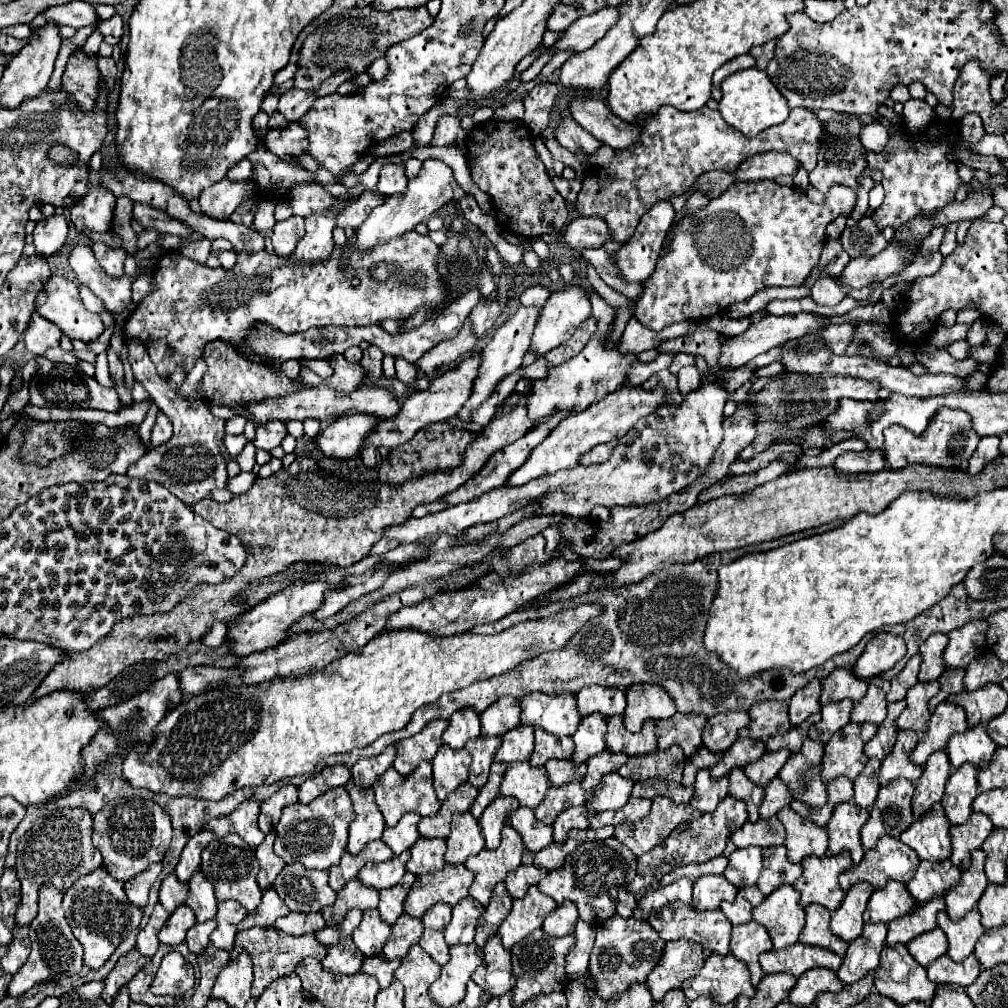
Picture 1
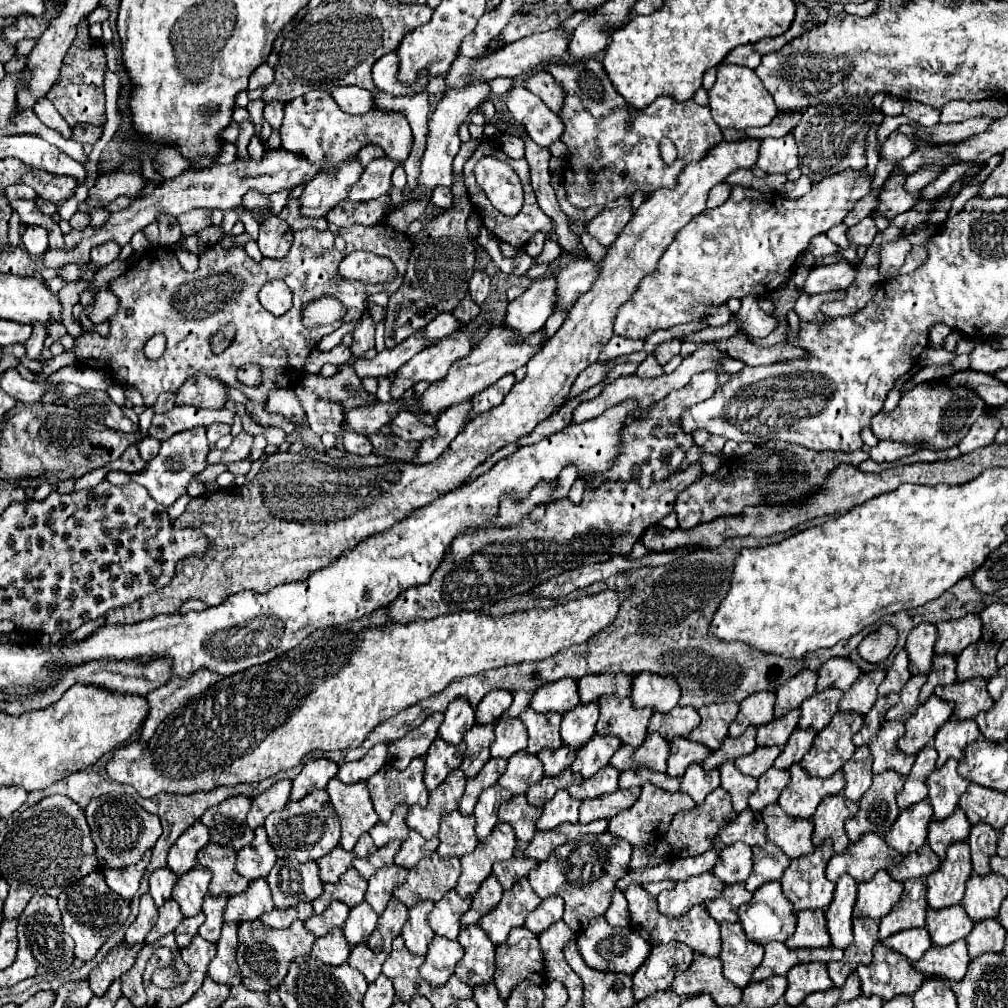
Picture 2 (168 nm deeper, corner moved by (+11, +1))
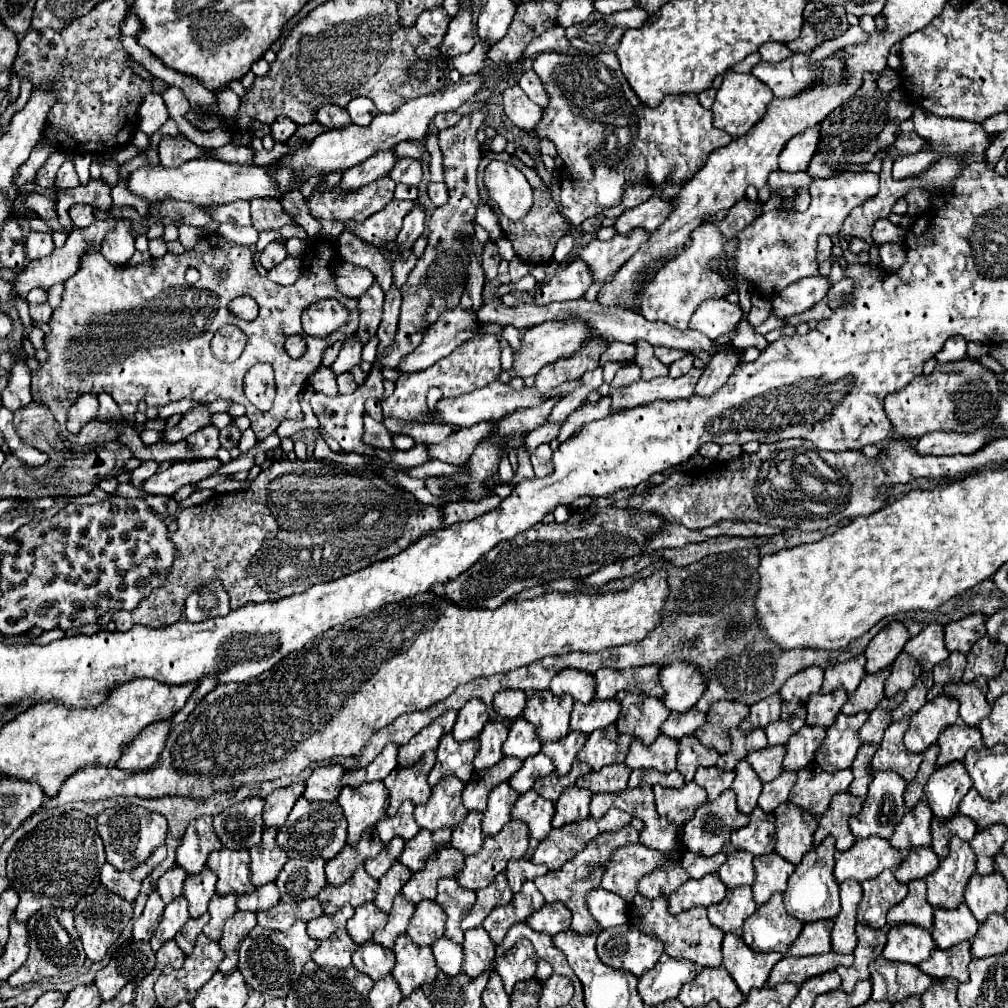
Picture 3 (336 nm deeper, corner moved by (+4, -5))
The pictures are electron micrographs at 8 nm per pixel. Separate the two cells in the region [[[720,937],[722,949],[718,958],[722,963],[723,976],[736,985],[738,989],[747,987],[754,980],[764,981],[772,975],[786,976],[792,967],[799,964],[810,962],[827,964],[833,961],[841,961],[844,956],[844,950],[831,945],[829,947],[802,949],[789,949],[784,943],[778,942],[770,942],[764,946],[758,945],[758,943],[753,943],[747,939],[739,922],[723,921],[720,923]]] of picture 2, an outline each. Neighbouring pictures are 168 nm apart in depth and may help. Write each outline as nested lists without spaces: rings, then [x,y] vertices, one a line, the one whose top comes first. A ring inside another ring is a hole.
[[[739,922],[720,923],[722,949],[718,958],[722,963],[722,973],[738,989],[752,983],[753,971],[764,958],[764,946],[749,941]]]
[[[770,942],[764,945],[764,958],[753,971],[753,980],[764,981],[772,975],[786,976],[796,965],[810,962],[830,963],[841,961],[844,950],[837,947],[789,949],[784,943]]]

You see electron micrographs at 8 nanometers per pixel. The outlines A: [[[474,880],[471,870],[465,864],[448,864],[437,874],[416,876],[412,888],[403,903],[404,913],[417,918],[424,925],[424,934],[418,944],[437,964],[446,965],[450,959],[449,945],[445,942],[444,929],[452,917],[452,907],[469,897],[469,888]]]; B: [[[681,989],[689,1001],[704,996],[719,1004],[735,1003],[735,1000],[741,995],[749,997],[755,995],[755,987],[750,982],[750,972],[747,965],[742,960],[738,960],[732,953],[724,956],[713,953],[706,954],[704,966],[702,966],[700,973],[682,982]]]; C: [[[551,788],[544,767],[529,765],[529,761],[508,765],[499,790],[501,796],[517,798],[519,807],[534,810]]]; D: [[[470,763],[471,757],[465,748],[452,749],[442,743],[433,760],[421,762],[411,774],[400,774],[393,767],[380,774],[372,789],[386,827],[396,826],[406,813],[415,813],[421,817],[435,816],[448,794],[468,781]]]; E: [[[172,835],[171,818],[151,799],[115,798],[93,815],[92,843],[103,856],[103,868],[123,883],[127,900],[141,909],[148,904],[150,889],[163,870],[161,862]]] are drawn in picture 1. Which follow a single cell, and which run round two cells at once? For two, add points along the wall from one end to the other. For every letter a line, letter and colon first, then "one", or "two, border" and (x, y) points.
A: two, border (451, 907), (447, 903), (436, 903), (421, 918), (421, 921)
B: one
C: one
D: two, border (431, 761), (432, 786), (440, 803)
E: two, border (160, 863), (158, 861), (152, 863), (142, 872), (123, 883)

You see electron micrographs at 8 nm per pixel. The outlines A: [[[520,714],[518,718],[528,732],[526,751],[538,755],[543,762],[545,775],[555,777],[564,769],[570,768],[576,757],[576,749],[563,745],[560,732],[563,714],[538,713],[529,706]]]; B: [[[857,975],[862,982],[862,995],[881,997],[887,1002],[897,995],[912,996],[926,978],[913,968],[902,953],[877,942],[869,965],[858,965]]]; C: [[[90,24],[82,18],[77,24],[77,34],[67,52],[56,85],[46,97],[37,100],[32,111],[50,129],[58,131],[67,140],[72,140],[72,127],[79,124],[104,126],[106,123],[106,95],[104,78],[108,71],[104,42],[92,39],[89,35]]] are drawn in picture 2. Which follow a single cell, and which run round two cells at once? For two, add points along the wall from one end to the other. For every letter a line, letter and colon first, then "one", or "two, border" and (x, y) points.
A: two, border (563, 745), (556, 748), (543, 747), (536, 754)
B: one
C: two, border (46, 95), (46, 98), (71, 127)

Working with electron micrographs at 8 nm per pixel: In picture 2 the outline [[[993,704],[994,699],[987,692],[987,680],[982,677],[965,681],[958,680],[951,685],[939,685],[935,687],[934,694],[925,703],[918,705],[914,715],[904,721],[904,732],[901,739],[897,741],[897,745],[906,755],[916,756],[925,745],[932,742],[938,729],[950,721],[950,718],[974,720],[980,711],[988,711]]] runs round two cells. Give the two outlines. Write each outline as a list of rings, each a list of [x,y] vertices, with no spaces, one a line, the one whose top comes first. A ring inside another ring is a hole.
[[[982,677],[939,685],[934,694],[954,704],[952,718],[957,720],[974,720],[980,711],[988,711],[994,704],[987,692],[987,680]]]
[[[933,694],[925,703],[919,704],[914,715],[904,721],[904,732],[897,741],[906,755],[916,756],[925,745],[930,744],[938,729],[950,721],[954,704]]]

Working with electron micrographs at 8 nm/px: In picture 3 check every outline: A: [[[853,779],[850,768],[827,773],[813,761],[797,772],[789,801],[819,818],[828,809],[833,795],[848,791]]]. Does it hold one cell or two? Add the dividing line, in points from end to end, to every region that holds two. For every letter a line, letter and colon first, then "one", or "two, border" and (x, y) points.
A: one

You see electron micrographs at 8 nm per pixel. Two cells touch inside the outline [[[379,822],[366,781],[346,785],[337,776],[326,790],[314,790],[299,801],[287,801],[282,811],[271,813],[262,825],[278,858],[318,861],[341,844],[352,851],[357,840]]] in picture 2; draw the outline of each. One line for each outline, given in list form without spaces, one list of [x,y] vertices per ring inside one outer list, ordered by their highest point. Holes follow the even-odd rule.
[[[335,776],[326,790],[341,825],[340,844],[345,851],[352,851],[359,837],[379,822],[367,783],[346,785]]]
[[[314,790],[299,801],[287,801],[282,811],[271,813],[262,825],[278,858],[318,861],[340,844],[341,825],[327,790]]]

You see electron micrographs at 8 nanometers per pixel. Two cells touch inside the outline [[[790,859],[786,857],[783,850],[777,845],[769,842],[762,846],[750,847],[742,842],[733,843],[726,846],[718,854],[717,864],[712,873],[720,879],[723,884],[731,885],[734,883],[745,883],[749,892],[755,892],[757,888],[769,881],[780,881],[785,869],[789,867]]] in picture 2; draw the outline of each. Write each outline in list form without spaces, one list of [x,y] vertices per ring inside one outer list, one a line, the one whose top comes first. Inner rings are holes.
[[[769,842],[752,847],[753,868],[749,878],[744,881],[749,892],[769,881],[780,881],[785,869],[790,865],[789,857],[777,845]]]
[[[737,842],[726,846],[718,854],[717,864],[714,866],[712,873],[723,884],[731,885],[744,883],[749,878],[752,868],[752,847],[742,844],[742,842]]]

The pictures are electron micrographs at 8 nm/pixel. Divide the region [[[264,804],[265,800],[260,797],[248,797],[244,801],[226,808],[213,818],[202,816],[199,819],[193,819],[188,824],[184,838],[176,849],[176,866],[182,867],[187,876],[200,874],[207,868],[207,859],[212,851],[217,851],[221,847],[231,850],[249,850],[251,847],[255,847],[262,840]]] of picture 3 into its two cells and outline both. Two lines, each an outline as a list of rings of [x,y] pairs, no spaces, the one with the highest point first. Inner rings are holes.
[[[248,797],[213,817],[214,831],[223,848],[249,850],[260,843],[264,804],[260,797]]]
[[[202,816],[193,819],[176,849],[176,866],[182,867],[187,876],[200,874],[207,868],[210,852],[217,851],[221,847],[220,838],[214,831],[213,818]]]

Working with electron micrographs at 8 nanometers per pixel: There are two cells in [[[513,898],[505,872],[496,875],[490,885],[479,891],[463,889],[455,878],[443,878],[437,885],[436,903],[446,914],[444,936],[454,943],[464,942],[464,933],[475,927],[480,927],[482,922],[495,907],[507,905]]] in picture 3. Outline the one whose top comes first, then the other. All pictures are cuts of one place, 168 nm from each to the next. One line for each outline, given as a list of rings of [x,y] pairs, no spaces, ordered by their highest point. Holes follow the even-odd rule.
[[[505,872],[496,875],[490,885],[476,891],[475,894],[476,902],[462,920],[461,929],[464,932],[480,927],[495,907],[507,905],[513,898]]]
[[[443,878],[437,885],[436,903],[446,914],[444,936],[454,943],[464,942],[462,920],[476,902],[476,894],[463,889],[455,878]]]

